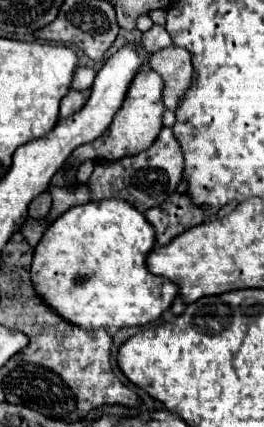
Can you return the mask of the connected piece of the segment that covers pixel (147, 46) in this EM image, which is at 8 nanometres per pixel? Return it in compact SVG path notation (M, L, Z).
M153 25L147 33L143 33L139 45L141 45L147 53L155 53L155 51L159 51L159 49L163 49L163 47L173 45L173 41L171 41L169 33L165 31L165 27Z

